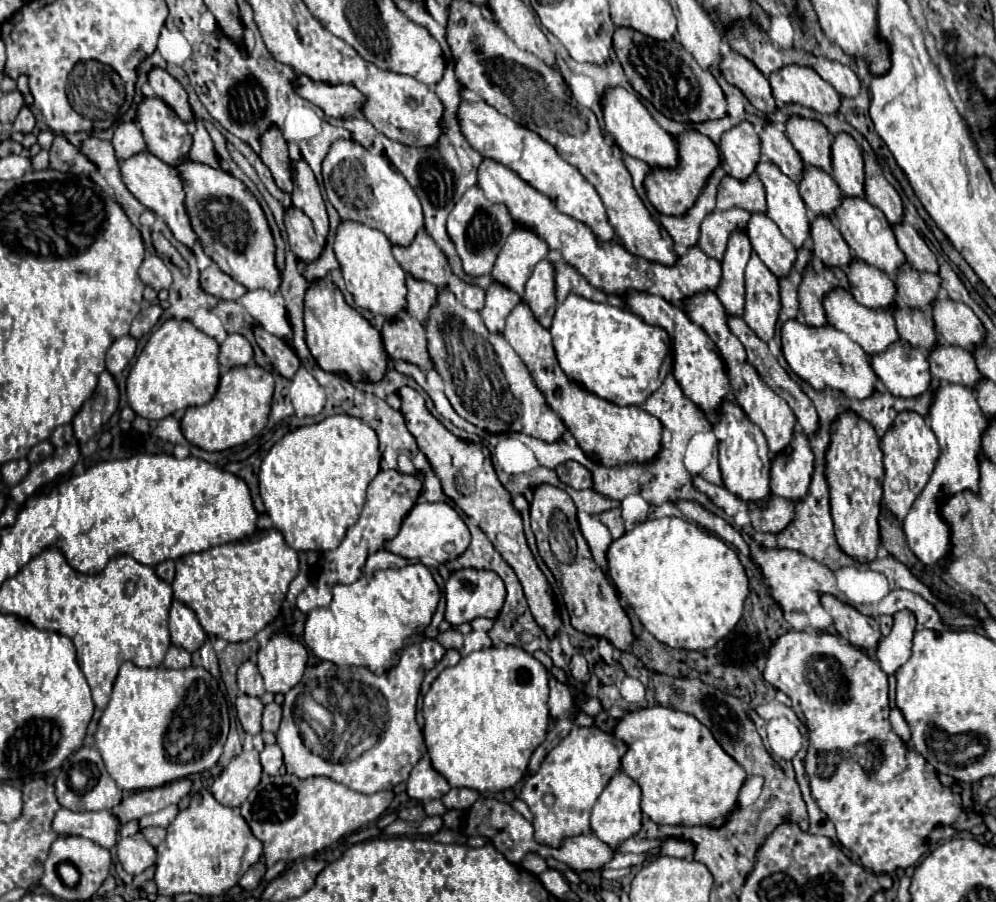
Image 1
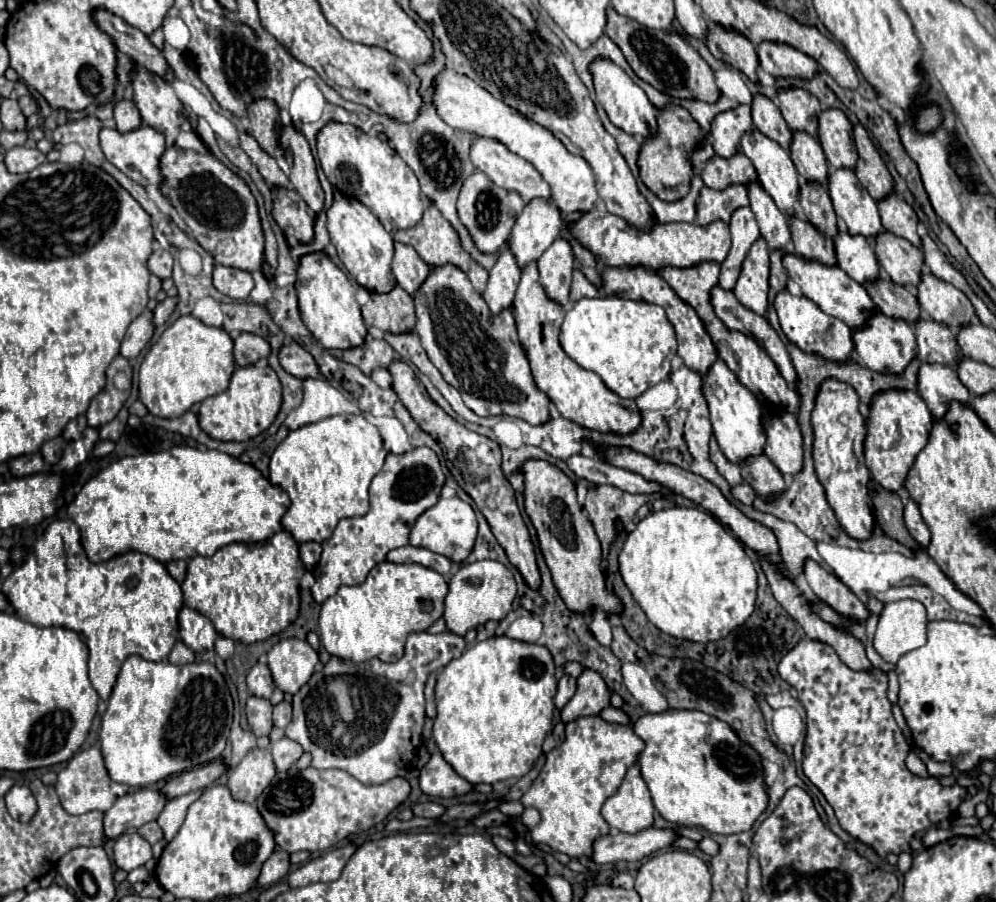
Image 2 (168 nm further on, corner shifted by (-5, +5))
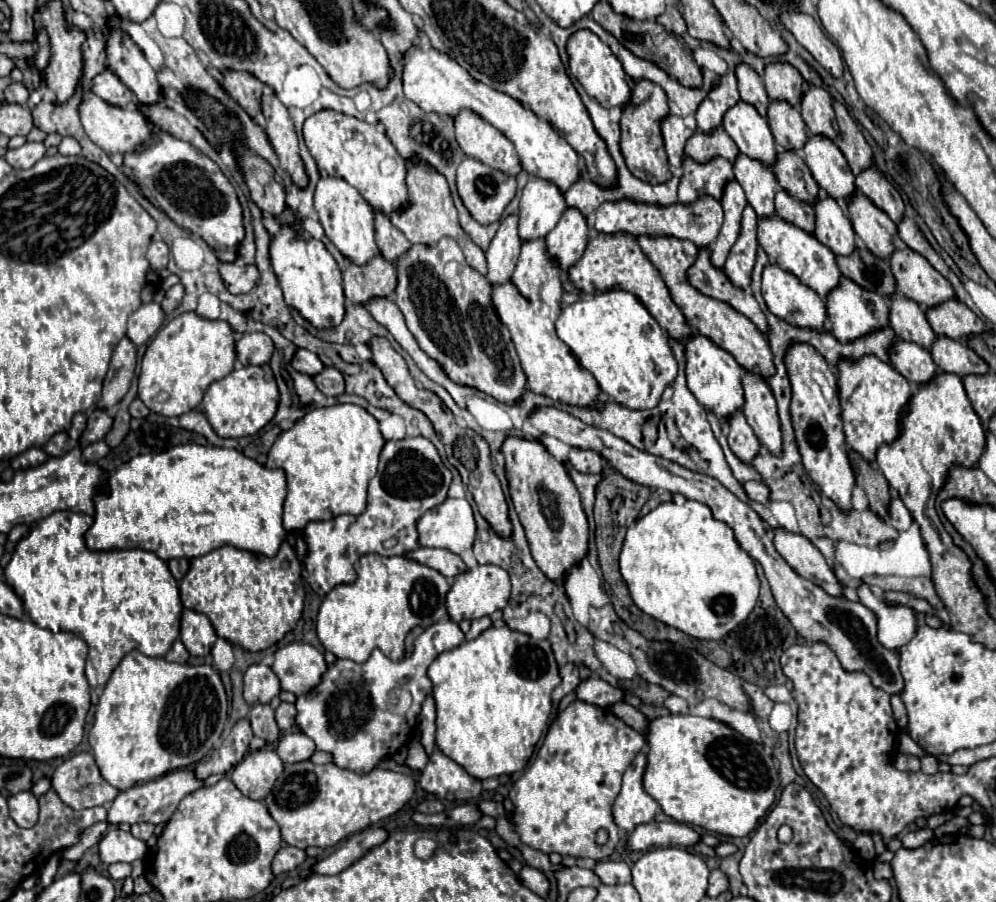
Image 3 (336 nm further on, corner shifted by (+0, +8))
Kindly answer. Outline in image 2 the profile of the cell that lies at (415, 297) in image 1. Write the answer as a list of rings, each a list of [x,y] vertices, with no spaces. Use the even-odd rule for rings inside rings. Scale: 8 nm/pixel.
[[[395,241],[395,255],[393,255],[393,275],[399,287],[403,287],[409,295],[425,281],[429,275],[429,265],[421,261],[419,253],[411,245],[401,245]]]

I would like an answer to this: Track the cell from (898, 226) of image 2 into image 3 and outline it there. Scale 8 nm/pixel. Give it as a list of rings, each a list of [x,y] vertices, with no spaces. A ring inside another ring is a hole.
[[[872,166],[856,176],[856,188],[860,194],[870,198],[870,202],[886,212],[894,224],[904,218],[904,202],[900,192],[884,178],[884,174]]]

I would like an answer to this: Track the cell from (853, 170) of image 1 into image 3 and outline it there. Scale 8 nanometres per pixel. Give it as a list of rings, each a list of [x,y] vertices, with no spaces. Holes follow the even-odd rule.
[[[810,86],[808,92],[804,92],[800,114],[808,126],[808,134],[812,136],[826,136],[830,140],[836,140],[836,114],[832,108],[832,98],[824,88]]]

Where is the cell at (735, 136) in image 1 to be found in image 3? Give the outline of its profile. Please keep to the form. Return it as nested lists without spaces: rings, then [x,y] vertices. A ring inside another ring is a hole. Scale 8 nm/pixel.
[[[728,70],[728,74],[720,78],[720,86],[716,86],[716,90],[712,90],[712,94],[708,94],[708,98],[700,104],[700,110],[696,110],[698,128],[704,134],[712,134],[714,128],[722,124],[724,114],[738,102],[740,94],[736,88],[736,76],[734,70]]]

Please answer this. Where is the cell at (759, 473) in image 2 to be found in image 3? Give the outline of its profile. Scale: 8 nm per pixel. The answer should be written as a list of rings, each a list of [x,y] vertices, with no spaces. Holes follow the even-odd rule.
[[[736,412],[728,422],[728,444],[744,464],[752,464],[752,460],[760,454],[760,442],[742,412]]]

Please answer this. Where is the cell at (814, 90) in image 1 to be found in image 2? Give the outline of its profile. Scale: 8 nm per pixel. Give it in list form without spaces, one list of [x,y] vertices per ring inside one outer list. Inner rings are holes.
[[[761,41],[757,47],[759,65],[773,77],[801,77],[811,79],[819,65],[809,55],[777,41]]]

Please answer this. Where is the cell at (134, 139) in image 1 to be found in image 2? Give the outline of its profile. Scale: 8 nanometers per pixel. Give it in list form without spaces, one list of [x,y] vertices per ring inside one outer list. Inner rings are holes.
[[[121,99],[115,103],[113,107],[113,117],[115,117],[115,123],[117,123],[117,129],[121,133],[127,133],[127,131],[133,131],[141,125],[141,115],[139,115],[139,109],[135,107],[135,103],[131,99]]]

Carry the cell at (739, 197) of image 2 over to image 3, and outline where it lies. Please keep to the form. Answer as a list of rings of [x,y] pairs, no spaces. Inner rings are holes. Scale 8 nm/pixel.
[[[686,158],[684,176],[680,178],[678,186],[678,202],[692,204],[702,196],[712,196],[720,200],[726,184],[732,180],[732,164],[726,158],[714,158],[712,162],[706,164],[698,164]]]

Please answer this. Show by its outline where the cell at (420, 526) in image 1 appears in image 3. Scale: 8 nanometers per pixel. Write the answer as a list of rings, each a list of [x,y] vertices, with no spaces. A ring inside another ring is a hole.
[[[446,498],[436,508],[422,514],[416,524],[418,544],[428,548],[446,548],[460,554],[472,548],[476,524],[466,498]]]

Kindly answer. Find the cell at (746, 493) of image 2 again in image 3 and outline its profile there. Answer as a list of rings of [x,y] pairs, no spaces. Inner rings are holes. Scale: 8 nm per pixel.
[[[750,480],[750,482],[744,484],[744,490],[746,490],[748,498],[754,500],[754,502],[764,502],[764,504],[768,502],[768,488],[766,488],[766,484],[762,484],[762,482]]]

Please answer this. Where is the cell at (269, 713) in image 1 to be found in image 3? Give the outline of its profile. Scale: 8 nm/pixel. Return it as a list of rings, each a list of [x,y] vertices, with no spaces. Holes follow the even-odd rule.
[[[282,702],[282,704],[276,708],[276,722],[278,722],[278,728],[280,728],[282,732],[290,732],[292,726],[294,726],[294,716],[296,716],[294,704]]]

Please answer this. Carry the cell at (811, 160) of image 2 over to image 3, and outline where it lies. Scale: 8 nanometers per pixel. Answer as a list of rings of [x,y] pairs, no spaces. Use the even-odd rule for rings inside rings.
[[[770,102],[768,126],[776,144],[784,150],[802,150],[808,142],[808,130],[800,112],[786,102]]]

